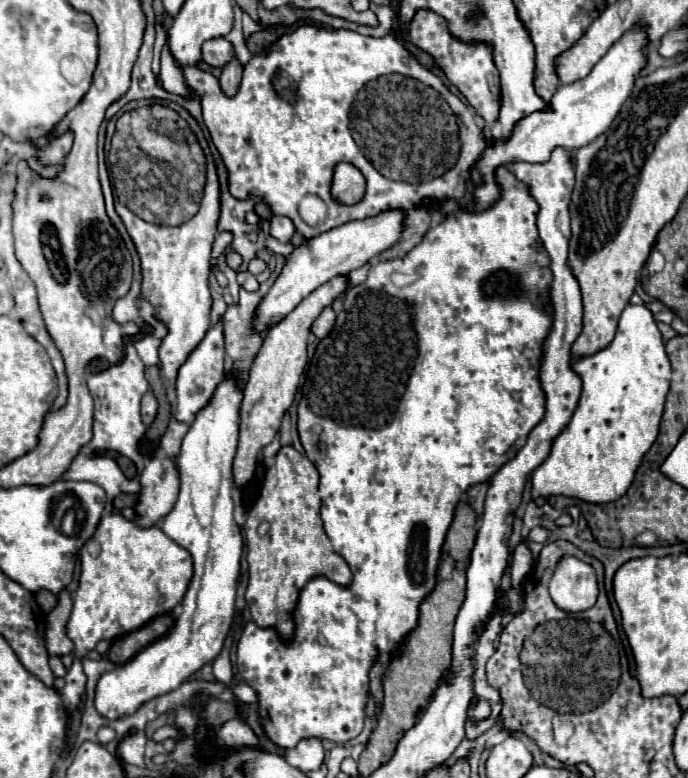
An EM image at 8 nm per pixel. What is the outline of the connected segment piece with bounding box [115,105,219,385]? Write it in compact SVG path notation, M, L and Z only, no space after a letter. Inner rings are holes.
M171 105L195 131L199 143L207 155L207 183L205 193L199 203L199 211L187 221L177 227L169 225L153 225L143 221L123 203L115 201L115 209L127 225L131 239L141 257L143 269L143 295L155 307L155 317L167 327L167 335L159 347L159 361L161 361L161 375L175 385L179 367L187 361L187 355L203 341L203 335L209 331L209 311L211 311L211 293L209 293L209 261L211 261L211 247L217 233L217 219L219 219L219 185L215 165L207 147L207 141L197 125L197 121L179 105Z

